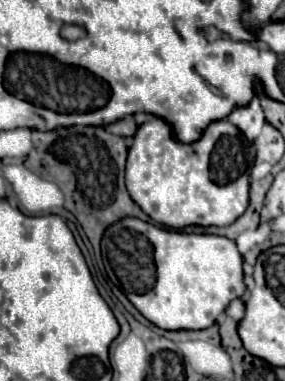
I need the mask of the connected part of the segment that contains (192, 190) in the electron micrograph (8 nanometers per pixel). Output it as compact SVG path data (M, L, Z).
M155 116L133 136L125 174L127 190L141 210L163 226L227 226L249 206L251 160L247 154L241 130L229 120L211 122L197 142L183 144L173 136L173 128Z

